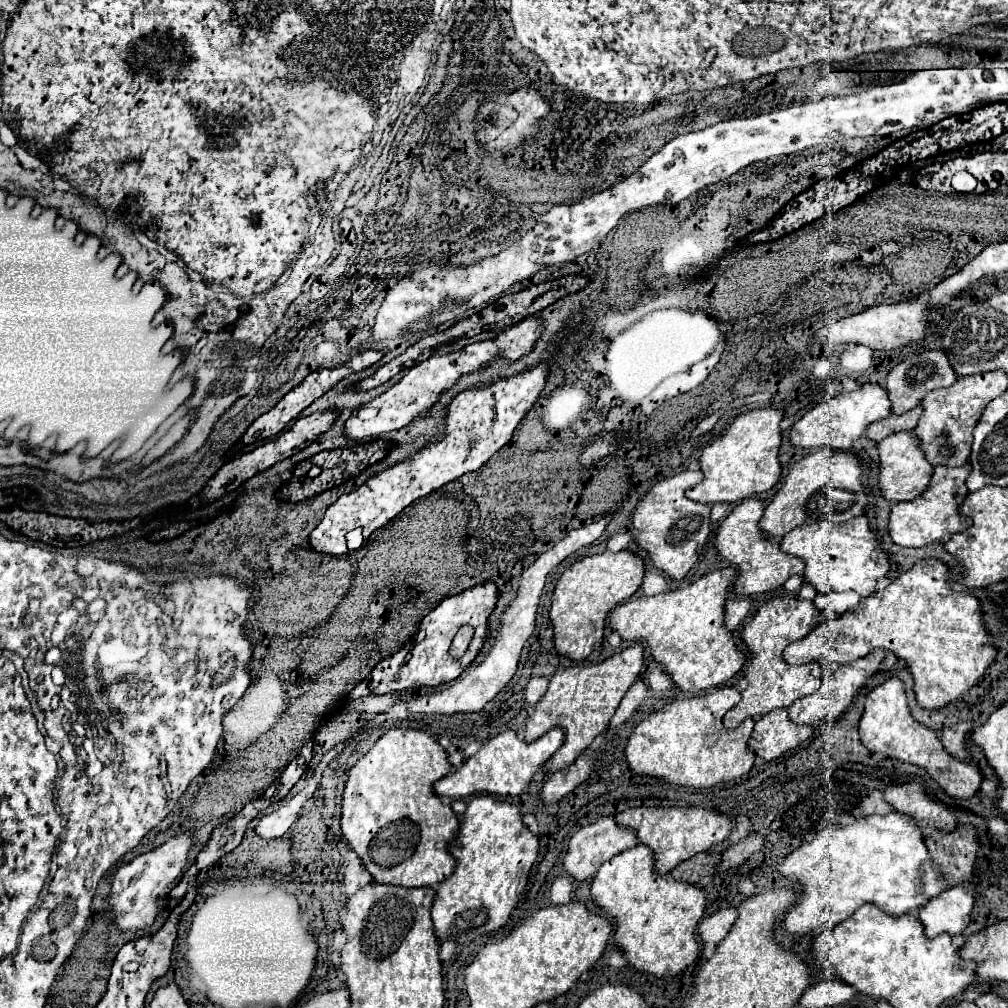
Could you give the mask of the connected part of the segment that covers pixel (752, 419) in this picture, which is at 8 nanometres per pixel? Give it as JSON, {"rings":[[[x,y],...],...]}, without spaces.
{"rings":[[[772,408],[738,414],[728,430],[704,448],[700,456],[700,470],[704,472],[704,480],[686,490],[686,496],[702,504],[736,504],[744,498],[770,490],[780,480],[778,448],[782,442],[782,432],[778,424],[782,418],[784,412]]]}

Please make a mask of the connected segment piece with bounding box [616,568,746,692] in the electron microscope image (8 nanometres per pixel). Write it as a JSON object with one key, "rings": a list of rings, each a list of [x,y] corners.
{"rings":[[[734,568],[714,570],[686,588],[624,602],[616,606],[616,632],[626,642],[646,642],[652,660],[664,668],[678,690],[694,690],[694,684],[698,684],[698,692],[722,686],[746,660],[736,648],[732,632],[724,628],[724,602],[734,574]]]}

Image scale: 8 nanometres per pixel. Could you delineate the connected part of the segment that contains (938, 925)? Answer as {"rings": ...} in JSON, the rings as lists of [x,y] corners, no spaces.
{"rings":[[[974,872],[974,880],[966,886],[950,888],[930,898],[930,902],[920,908],[918,920],[924,922],[924,932],[928,938],[936,938],[940,932],[956,936],[968,926],[974,908],[974,890],[978,886],[976,876],[978,872]]]}

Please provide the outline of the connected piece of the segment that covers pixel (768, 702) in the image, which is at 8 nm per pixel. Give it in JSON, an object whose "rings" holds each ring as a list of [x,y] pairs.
{"rings":[[[794,596],[786,598],[774,598],[766,602],[756,616],[742,628],[742,642],[748,648],[748,664],[744,678],[748,680],[748,686],[740,692],[740,702],[728,710],[722,718],[726,728],[738,728],[746,718],[760,718],[776,708],[788,708],[794,700],[814,694],[820,686],[822,666],[820,664],[802,664],[802,666],[788,666],[784,664],[782,652],[788,644],[804,638],[814,626],[816,626],[818,610],[810,600],[798,600]]]}

